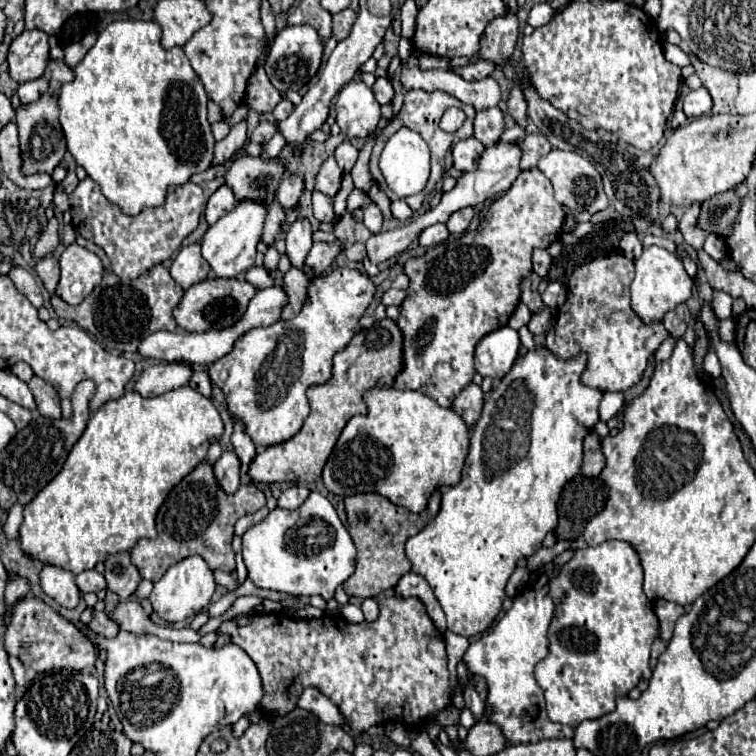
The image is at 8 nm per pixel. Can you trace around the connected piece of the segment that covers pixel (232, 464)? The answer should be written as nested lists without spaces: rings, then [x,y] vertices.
[[[233,449],[223,451],[223,455],[217,459],[215,475],[221,487],[225,487],[225,491],[237,491],[241,483],[241,461]]]

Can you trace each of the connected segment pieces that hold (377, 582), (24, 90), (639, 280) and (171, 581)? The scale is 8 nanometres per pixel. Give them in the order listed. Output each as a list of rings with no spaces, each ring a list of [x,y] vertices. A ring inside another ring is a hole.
[[[359,493],[345,497],[349,535],[357,547],[357,569],[343,583],[343,589],[351,597],[377,597],[383,591],[397,585],[397,581],[411,571],[411,563],[405,557],[405,543],[409,537],[409,527],[415,527],[417,515],[407,509],[393,505],[379,493]],[[385,507],[385,509],[383,509]]]
[[[43,75],[39,79],[33,79],[33,81],[27,81],[27,83],[19,85],[17,95],[19,95],[21,103],[33,103],[33,101],[37,101],[47,91],[47,83],[49,83],[49,79]]]
[[[647,247],[643,255],[635,261],[635,279],[631,283],[631,307],[643,321],[663,319],[663,315],[675,309],[679,303],[685,303],[691,297],[693,279],[683,269],[683,263],[663,247]]]
[[[193,555],[193,557],[187,557],[175,565],[171,565],[167,569],[167,573],[155,583],[153,591],[151,591],[151,605],[153,605],[153,611],[167,623],[183,623],[187,619],[191,619],[193,615],[197,615],[199,611],[203,611],[209,601],[211,601],[211,595],[215,591],[215,579],[213,579],[213,573],[209,571],[207,563]]]

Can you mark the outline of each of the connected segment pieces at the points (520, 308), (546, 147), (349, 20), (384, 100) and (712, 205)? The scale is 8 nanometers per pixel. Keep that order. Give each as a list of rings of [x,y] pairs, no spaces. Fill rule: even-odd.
[[[519,303],[519,305],[517,305],[517,309],[513,311],[513,315],[511,315],[511,319],[509,319],[509,323],[507,323],[507,325],[509,325],[511,329],[515,329],[515,331],[517,331],[517,329],[521,329],[523,325],[527,325],[529,315],[531,315],[531,311],[529,311],[525,305],[521,305],[521,303]]]
[[[527,135],[523,139],[523,147],[525,147],[525,155],[521,159],[521,169],[535,169],[539,157],[547,155],[553,149],[545,135]]]
[[[345,9],[345,11],[337,13],[337,15],[333,15],[333,39],[335,41],[343,41],[343,39],[349,37],[351,27],[355,23],[355,17],[357,15],[351,9]]]
[[[379,77],[375,81],[375,85],[373,85],[373,95],[379,101],[379,105],[389,105],[395,99],[395,89],[393,89],[393,85],[391,85],[389,79],[381,79]]]
[[[735,189],[723,191],[715,197],[711,197],[709,201],[701,203],[701,213],[697,219],[697,225],[707,231],[713,233],[717,237],[729,237],[733,235],[733,227],[739,215],[743,199],[737,195]]]

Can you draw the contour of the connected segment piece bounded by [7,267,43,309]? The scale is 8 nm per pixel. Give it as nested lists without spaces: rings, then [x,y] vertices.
[[[13,267],[13,269],[7,273],[7,277],[13,281],[15,289],[17,289],[19,293],[23,293],[23,295],[25,295],[37,309],[41,307],[41,303],[43,303],[43,299],[41,299],[41,291],[39,291],[35,279],[33,279],[25,269],[21,269],[21,267]]]

